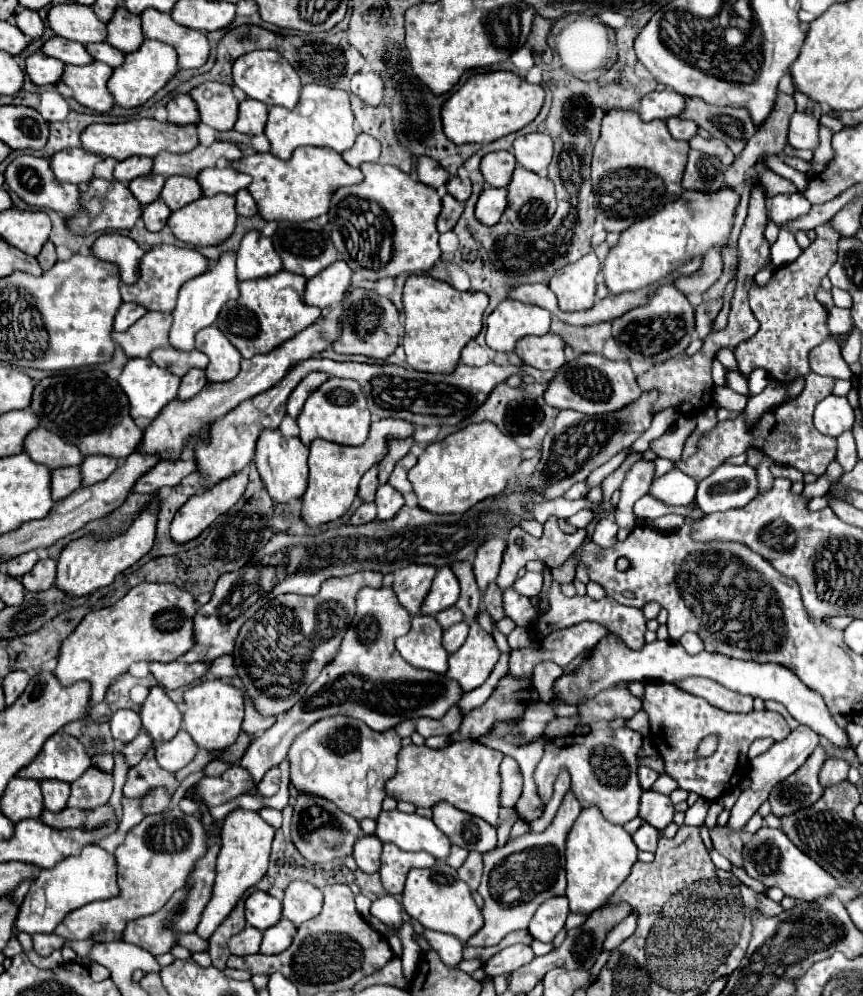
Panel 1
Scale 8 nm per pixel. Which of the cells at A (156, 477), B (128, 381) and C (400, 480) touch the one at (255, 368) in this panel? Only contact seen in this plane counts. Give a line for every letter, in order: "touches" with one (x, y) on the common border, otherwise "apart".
A: touches (171, 461)
B: touches (163, 406)
C: apart

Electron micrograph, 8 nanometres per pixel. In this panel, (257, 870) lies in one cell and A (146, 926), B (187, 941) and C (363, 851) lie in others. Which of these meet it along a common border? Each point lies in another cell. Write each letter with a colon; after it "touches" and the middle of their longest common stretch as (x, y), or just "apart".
A: touches (212, 885)
B: touches (200, 936)
C: apart

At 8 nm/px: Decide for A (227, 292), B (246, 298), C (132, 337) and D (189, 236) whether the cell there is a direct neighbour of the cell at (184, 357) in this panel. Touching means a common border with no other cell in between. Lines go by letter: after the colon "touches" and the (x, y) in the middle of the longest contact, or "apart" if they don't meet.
A: touches (181, 348)
B: apart
C: touches (157, 348)
D: apart

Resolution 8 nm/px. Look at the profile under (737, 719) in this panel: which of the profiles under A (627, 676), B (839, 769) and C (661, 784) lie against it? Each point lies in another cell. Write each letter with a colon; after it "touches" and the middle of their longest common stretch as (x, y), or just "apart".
A: touches (659, 680)
B: apart
C: touches (673, 779)

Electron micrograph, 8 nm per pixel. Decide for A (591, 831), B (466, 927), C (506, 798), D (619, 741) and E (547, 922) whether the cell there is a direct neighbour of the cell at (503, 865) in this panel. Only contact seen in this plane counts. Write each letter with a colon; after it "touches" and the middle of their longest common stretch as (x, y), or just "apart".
A: touches (565, 850)
B: touches (480, 927)
C: apart
D: touches (576, 798)
E: touches (541, 904)

